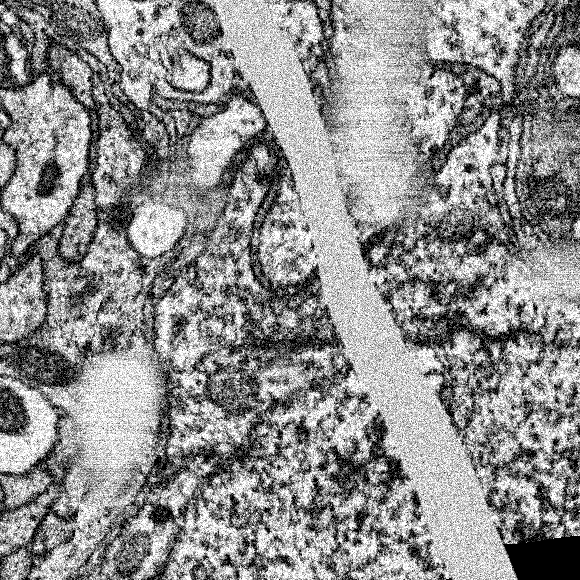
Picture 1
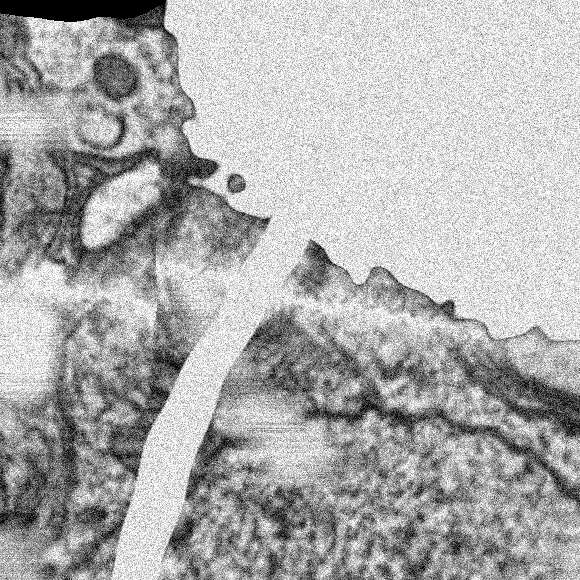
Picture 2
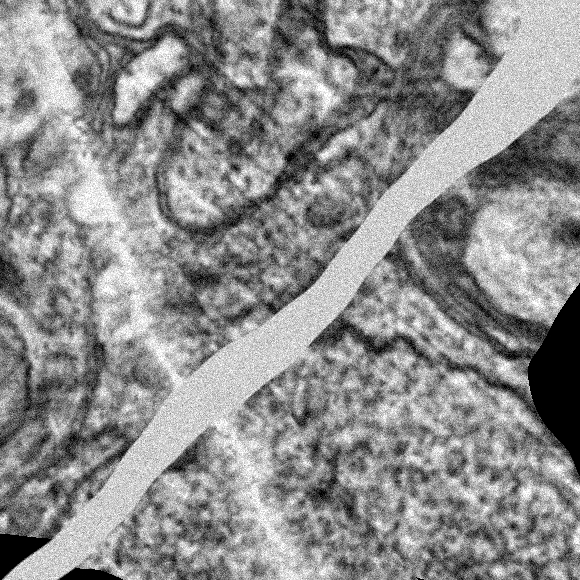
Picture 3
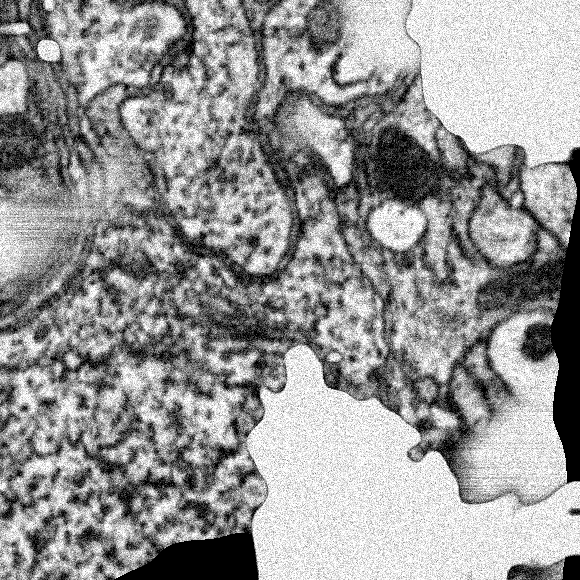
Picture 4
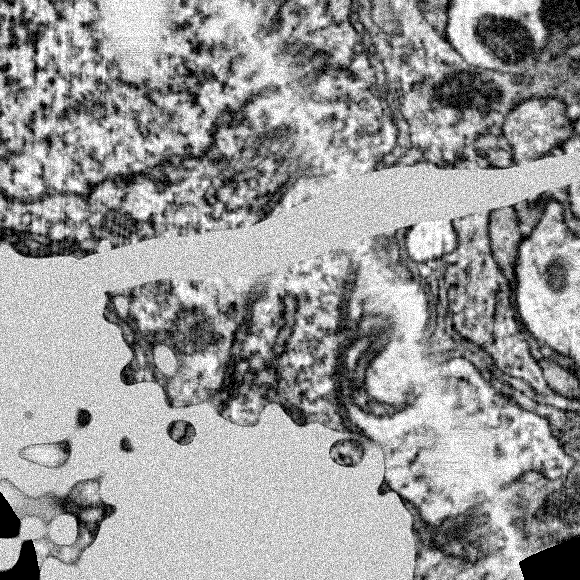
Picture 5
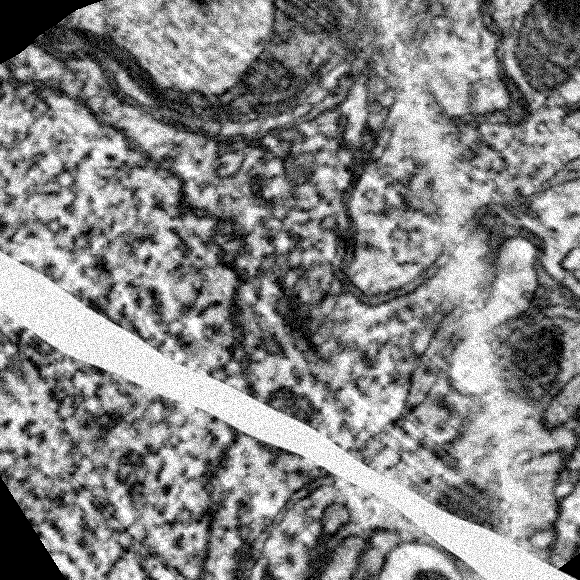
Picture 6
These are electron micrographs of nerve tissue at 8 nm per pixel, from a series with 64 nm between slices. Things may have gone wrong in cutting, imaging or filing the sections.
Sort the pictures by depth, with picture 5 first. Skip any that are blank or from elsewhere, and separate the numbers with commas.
5, 2, 1, 3, 6, 4

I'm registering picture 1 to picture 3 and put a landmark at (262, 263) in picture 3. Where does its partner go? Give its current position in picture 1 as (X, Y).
(400, 290)

